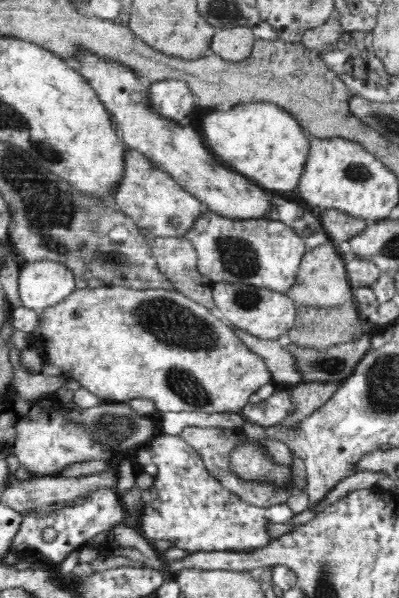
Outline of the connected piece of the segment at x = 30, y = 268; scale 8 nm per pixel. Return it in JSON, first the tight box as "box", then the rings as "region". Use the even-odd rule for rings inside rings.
{"box":[18,261,76,311],"region":[[[23,261],[18,275],[22,306],[40,311],[59,304],[76,290],[74,279],[72,270],[60,262]]]}

